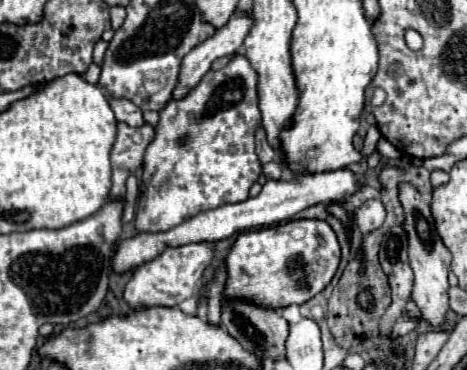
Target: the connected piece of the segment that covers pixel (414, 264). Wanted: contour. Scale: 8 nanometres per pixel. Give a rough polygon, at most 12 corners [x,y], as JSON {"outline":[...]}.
{"outline":[[401,184],[415,272],[411,300],[433,328],[451,310],[451,252],[427,198]]}

